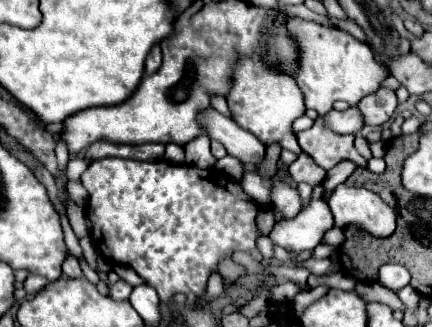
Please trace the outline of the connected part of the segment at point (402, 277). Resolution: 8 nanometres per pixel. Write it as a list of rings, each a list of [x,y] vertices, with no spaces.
[[[384,264],[378,272],[378,282],[390,290],[398,290],[410,282],[410,274],[400,264]]]

